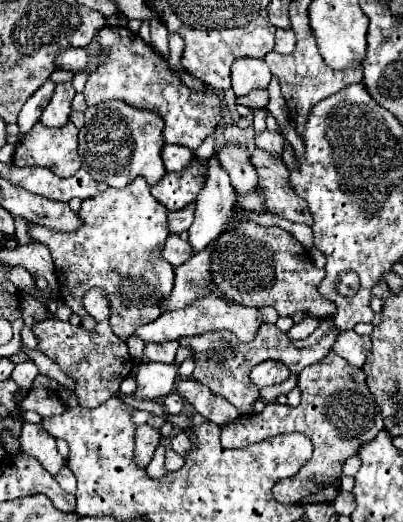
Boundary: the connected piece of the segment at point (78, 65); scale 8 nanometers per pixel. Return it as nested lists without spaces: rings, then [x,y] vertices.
[[[68,48],[58,54],[56,60],[62,68],[70,72],[86,72],[88,70],[88,50],[86,48]]]

